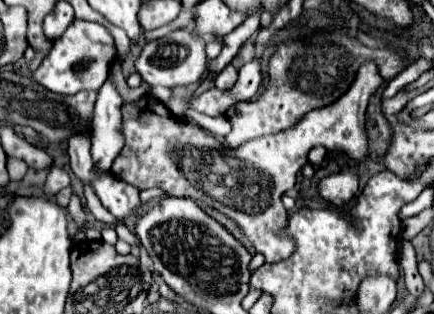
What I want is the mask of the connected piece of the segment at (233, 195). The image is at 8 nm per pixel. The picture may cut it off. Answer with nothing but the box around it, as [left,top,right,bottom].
[113,63,383,263]

